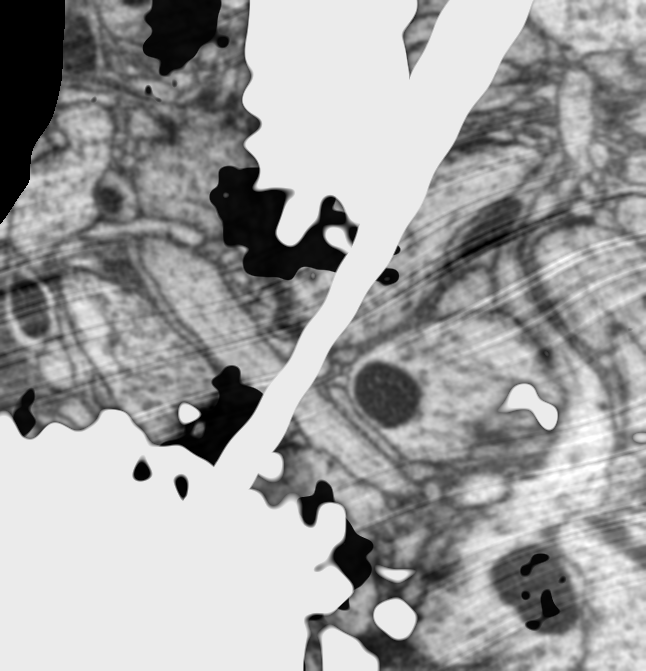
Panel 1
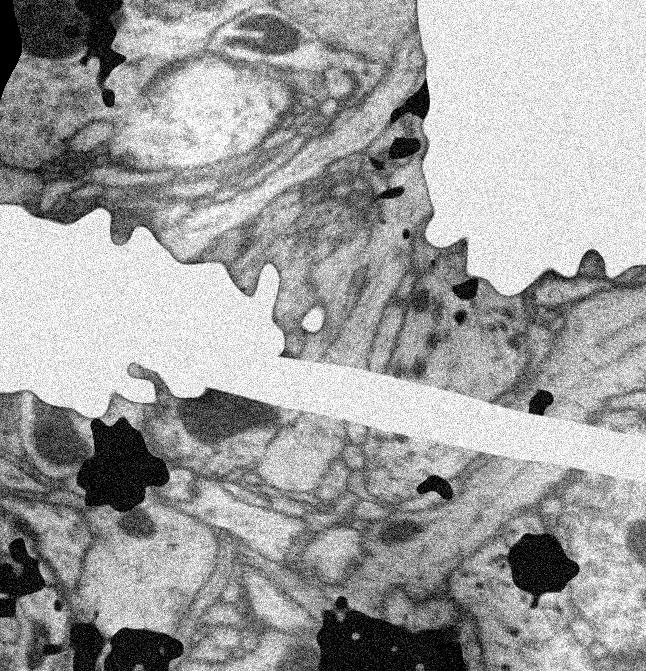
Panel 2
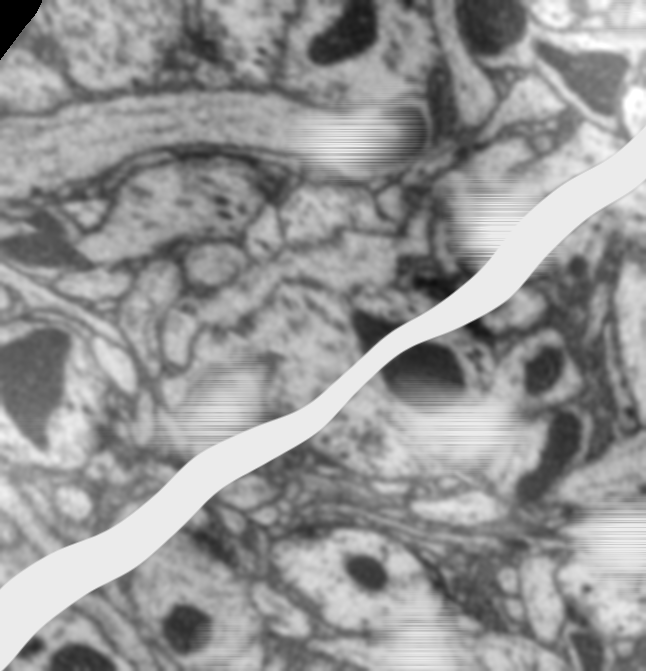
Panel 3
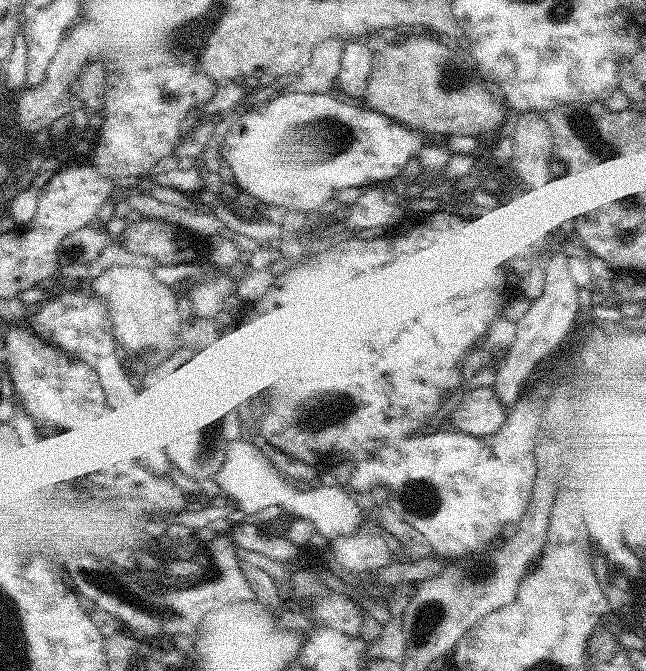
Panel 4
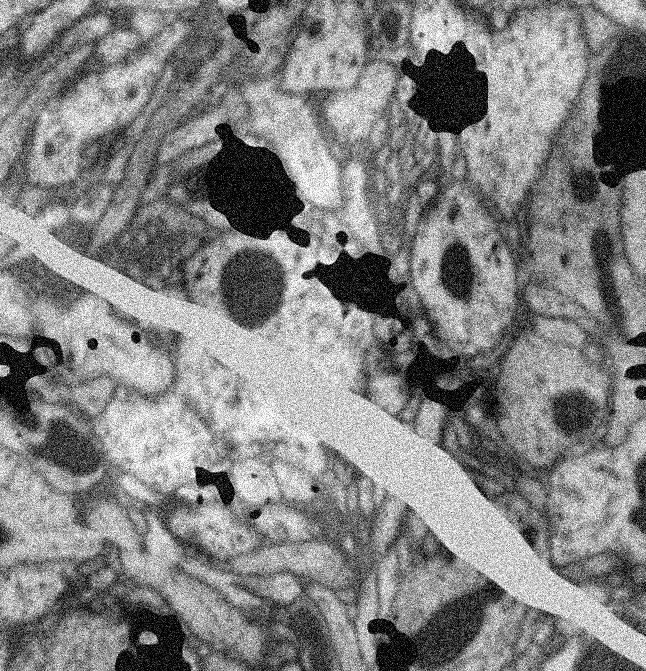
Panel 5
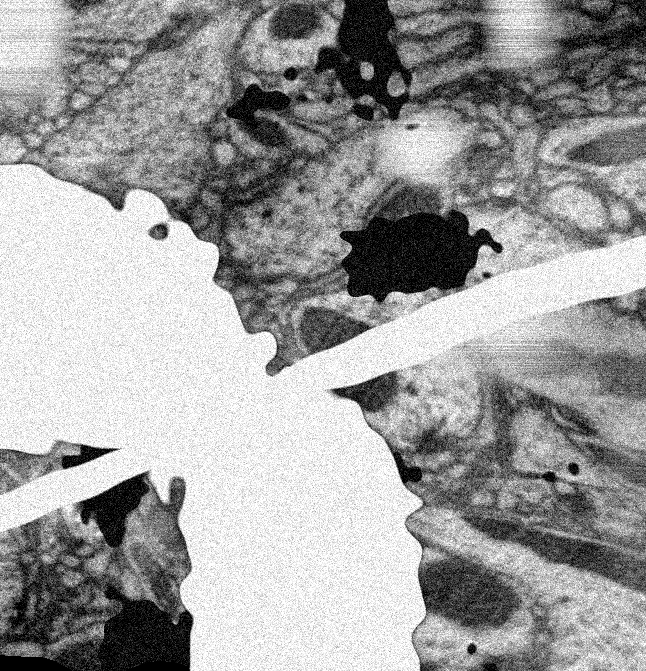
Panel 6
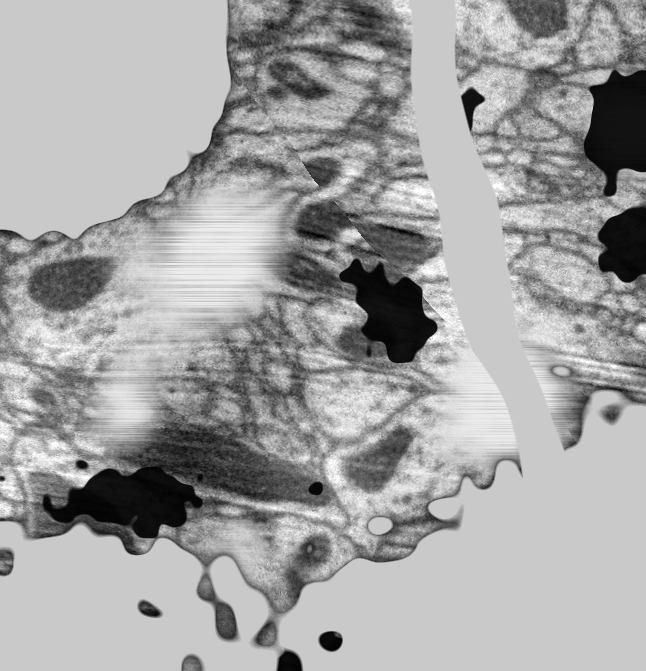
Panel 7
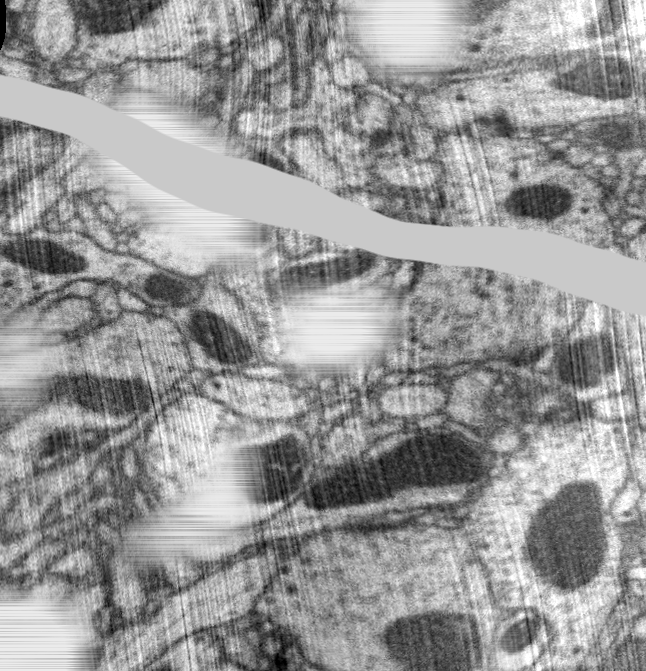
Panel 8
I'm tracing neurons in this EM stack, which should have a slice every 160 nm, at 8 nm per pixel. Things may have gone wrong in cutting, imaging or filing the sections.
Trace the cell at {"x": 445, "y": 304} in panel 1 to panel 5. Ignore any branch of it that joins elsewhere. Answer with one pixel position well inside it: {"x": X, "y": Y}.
{"x": 255, "y": 483}

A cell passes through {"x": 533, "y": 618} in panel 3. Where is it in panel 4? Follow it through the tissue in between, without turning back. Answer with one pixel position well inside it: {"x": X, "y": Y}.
{"x": 143, "y": 312}

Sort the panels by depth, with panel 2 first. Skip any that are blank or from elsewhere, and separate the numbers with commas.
2, 3, 5, 4, 1, 6, 8, 7

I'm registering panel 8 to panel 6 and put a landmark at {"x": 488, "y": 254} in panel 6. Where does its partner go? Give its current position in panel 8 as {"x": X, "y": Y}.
{"x": 138, "y": 361}

